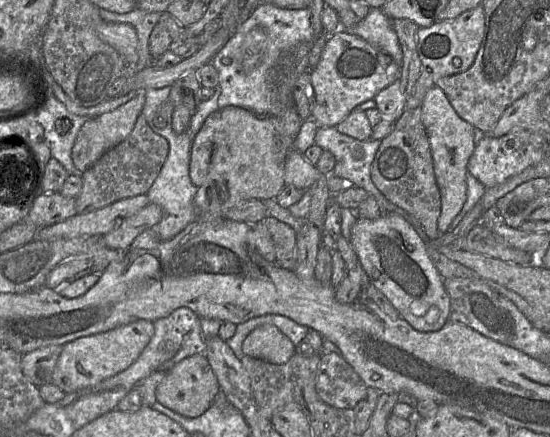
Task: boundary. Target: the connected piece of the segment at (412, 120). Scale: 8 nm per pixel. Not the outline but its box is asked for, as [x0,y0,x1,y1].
[371,107,441,240]

